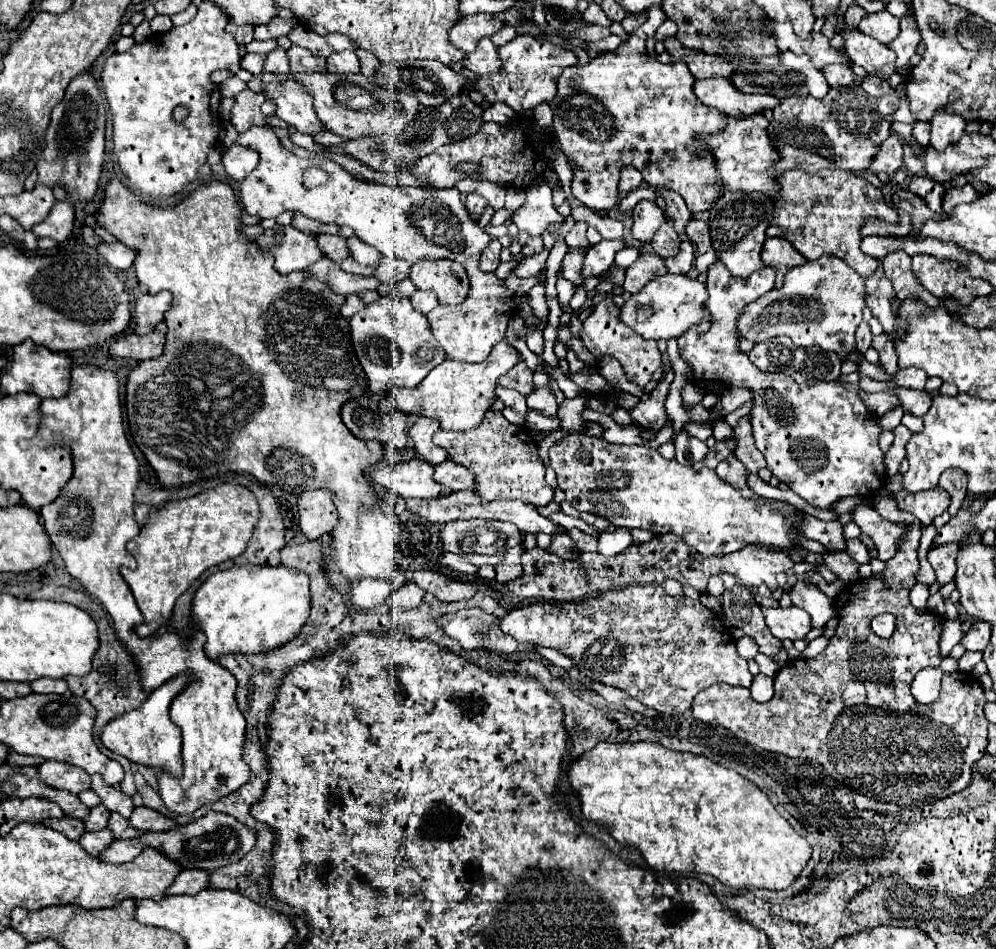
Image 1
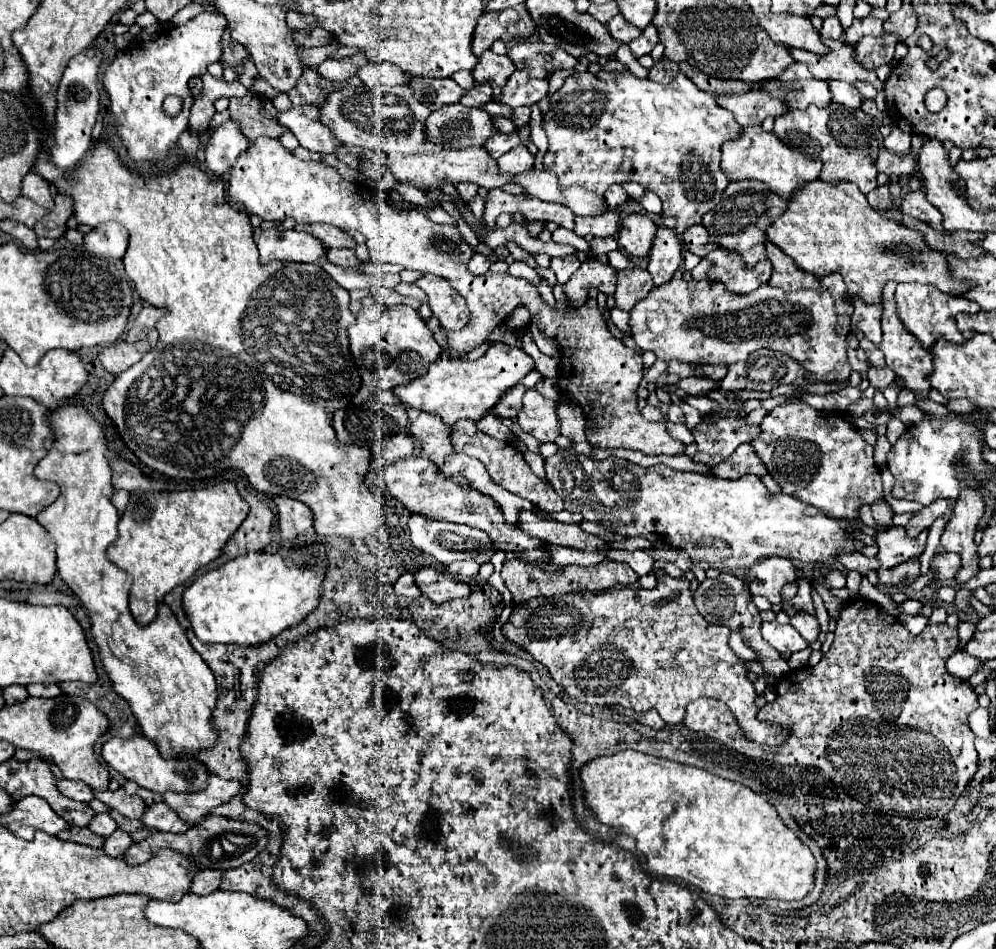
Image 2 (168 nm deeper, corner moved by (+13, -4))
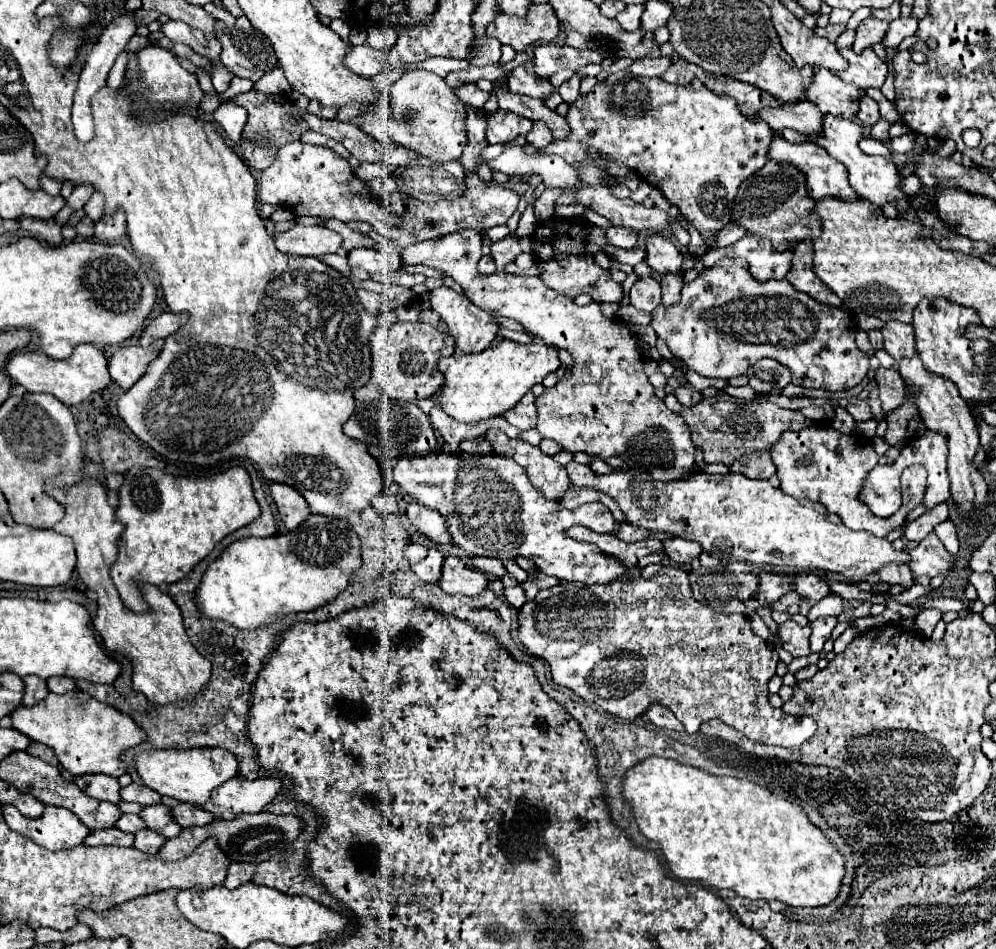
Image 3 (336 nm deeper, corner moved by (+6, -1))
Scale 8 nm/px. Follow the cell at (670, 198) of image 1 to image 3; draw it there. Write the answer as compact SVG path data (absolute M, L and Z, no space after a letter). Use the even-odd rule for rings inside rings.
M664 274L662 280L662 304L664 306L670 306L670 304L676 304L680 300L680 290L682 290L682 276L680 274Z

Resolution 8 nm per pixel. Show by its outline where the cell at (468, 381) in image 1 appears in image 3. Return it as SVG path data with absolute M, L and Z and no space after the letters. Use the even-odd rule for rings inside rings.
M512 340L500 342L496 348L486 348L480 354L460 354L440 358L438 372L444 376L444 386L432 396L446 414L458 422L480 422L490 416L500 416L526 392L544 380L546 374L560 368L556 348L546 344L516 344Z

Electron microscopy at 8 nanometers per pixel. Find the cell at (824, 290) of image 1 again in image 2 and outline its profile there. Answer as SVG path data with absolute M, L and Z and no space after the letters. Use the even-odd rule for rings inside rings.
M839 273L827 275L821 279L821 291L799 289L787 293L783 289L761 285L753 293L735 295L725 289L719 281L697 281L697 279L673 279L661 287L653 287L653 291L639 301L631 311L631 331L635 343L643 351L653 351L657 359L671 361L677 359L681 363L709 363L709 365L733 365L737 361L745 361L749 353L757 349L773 349L789 355L793 361L801 363L811 377L811 383L835 383L851 377L851 365L847 359L847 335L851 331L851 315L853 305L843 301L847 285ZM661 313L661 331L649 331L649 315Z

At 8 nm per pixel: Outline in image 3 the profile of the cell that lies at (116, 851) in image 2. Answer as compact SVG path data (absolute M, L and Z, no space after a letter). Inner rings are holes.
M146 828L144 830L138 830L134 834L134 848L142 850L146 854L158 854L158 850L160 850L160 846L164 842L166 842L164 836L160 836L160 834L152 832L152 830L146 830Z

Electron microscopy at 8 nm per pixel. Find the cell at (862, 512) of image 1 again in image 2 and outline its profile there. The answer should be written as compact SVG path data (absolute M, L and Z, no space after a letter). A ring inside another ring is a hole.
M891 527L885 533L877 533L875 541L879 547L877 559L883 563L881 569L893 569L905 561L919 559L923 555L927 531L923 531L919 537L911 539L911 537L907 537L903 527Z

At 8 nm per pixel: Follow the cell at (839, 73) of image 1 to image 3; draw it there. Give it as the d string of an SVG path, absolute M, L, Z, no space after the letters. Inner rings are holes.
M862 94L862 98L860 98L860 110L858 110L856 116L858 116L858 120L860 120L862 124L868 124L868 126L876 124L878 118L880 118L880 114L878 114L878 104L876 104L870 96Z

